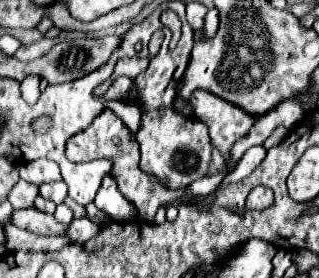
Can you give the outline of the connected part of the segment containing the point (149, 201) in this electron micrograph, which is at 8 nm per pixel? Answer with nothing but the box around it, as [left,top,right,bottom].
[67,110,189,222]

